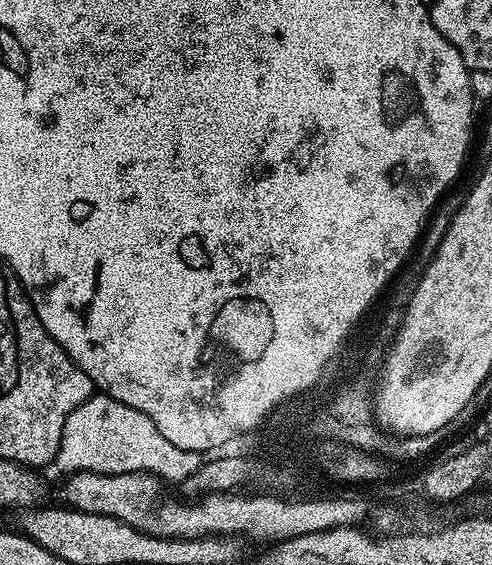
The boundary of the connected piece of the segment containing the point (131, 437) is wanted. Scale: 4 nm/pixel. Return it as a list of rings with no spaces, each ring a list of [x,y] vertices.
[[[92,395],[88,401],[81,403],[77,411],[65,419],[65,431],[61,431],[61,447],[57,451],[53,462],[54,468],[60,469],[60,474],[80,473],[147,473],[162,479],[164,482],[175,481],[181,483],[189,475],[193,475],[197,468],[197,454],[185,451],[181,447],[173,447],[161,431],[157,431],[157,423],[149,419],[141,411],[121,403],[117,399],[106,395]]]

